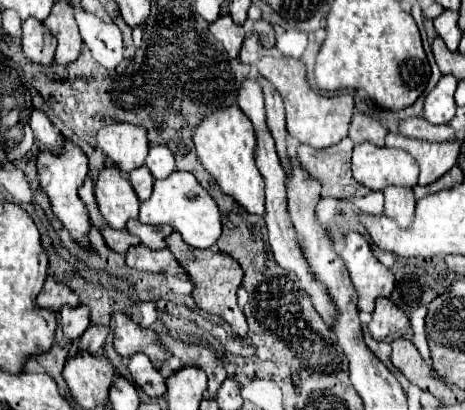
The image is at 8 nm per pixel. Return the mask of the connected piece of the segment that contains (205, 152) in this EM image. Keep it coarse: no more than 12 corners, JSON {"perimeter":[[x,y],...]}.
{"perimeter":[[237,106],[193,130],[197,156],[221,190],[265,214],[255,132]]}

